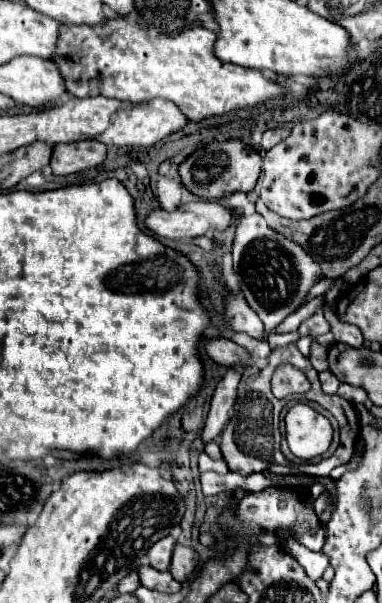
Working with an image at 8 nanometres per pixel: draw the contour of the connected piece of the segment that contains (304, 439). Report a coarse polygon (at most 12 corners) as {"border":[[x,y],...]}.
{"border":[[298,402],[286,414],[296,457],[318,457],[332,443],[330,421]]}

